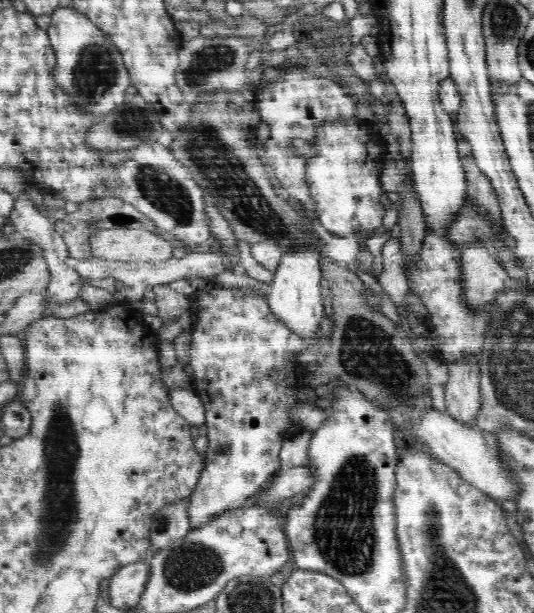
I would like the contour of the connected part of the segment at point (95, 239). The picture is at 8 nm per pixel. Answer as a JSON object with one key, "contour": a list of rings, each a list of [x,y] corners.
{"contour":[[[128,228],[95,231],[89,235],[91,257],[110,261],[150,262],[172,258],[172,244],[158,234]]]}

